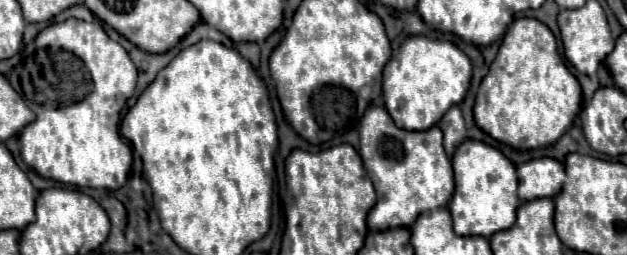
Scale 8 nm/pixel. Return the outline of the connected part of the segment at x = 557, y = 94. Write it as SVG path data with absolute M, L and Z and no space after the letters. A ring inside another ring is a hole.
M518 17L508 27L498 55L478 87L476 125L500 143L516 149L538 149L556 143L581 108L580 83L568 71L552 31L538 19Z

